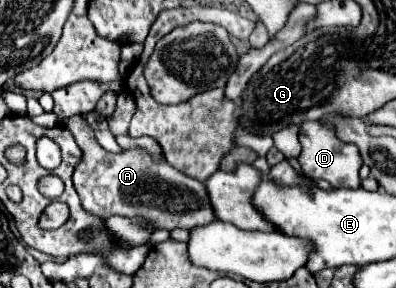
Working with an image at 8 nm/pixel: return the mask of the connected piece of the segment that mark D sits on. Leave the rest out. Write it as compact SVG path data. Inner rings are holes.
M318 121L302 123L300 143L302 143L302 153L298 157L298 163L304 175L312 179L326 179L332 187L360 187L358 171L362 167L362 157L360 157L360 151L352 143L338 141L334 137L334 131L326 125L320 125Z

